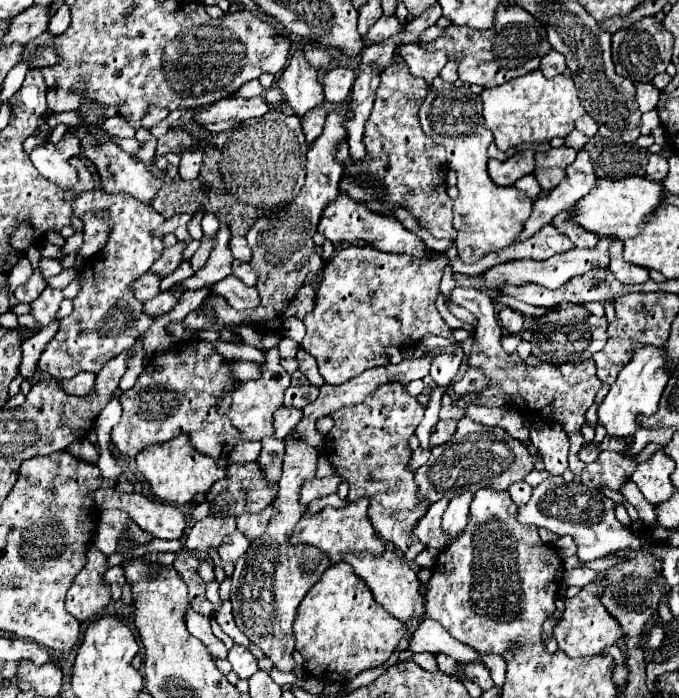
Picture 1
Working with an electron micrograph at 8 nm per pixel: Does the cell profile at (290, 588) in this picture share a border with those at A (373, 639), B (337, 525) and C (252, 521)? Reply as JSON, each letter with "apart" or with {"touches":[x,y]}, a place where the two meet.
{"A":{"touches":[301,602]},"B":{"touches":[308,543]},"C":{"touches":[260,535]}}

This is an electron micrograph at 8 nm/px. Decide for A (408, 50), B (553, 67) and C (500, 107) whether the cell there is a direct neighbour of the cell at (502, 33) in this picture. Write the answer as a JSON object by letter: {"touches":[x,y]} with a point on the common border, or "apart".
{"A":{"touches":[435,50]},"B":{"touches":[541,59]},"C":{"touches":[512,79]}}

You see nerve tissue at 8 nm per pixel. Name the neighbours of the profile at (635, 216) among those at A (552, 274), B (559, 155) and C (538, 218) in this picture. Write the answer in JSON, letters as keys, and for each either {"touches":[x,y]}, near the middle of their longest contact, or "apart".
{"A":{"touches":[608,236]},"B":"apart","C":{"touches":[584,195]}}

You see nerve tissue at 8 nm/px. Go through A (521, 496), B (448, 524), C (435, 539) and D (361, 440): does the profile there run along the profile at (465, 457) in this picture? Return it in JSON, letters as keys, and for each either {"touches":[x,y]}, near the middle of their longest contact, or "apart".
{"A":{"touches":[514,483]},"B":{"touches":[461,493]},"C":{"touches":[439,499]},"D":{"touches":[417,490]}}

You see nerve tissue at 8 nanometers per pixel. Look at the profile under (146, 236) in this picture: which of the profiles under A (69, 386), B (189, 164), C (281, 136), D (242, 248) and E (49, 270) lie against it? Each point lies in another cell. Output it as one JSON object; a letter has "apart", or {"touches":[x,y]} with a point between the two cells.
{"A":{"touches":[77,374]},"B":"apart","C":{"touches":[157,211]},"D":"apart","E":"apart"}

